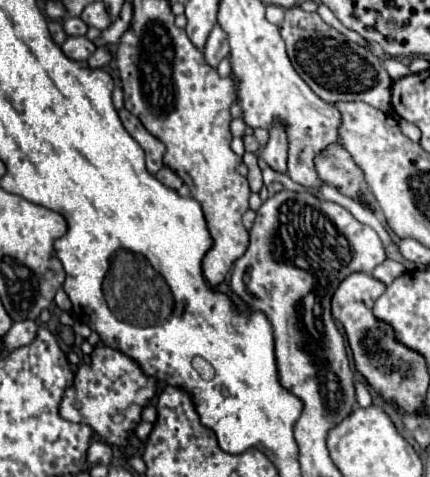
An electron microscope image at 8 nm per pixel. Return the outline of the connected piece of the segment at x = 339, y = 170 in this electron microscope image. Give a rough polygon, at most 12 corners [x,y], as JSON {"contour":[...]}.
{"contour":[[342,145],[316,157],[318,175],[346,197],[374,201],[362,171]]}

